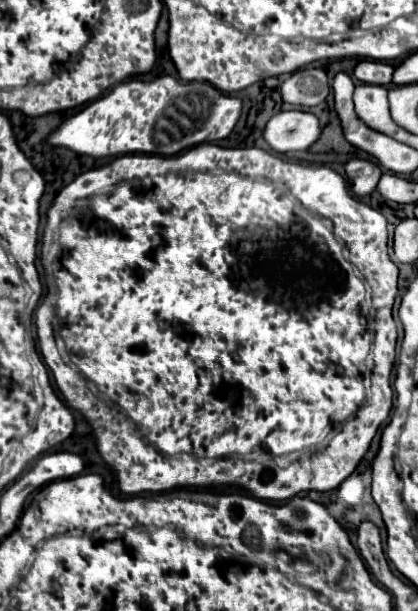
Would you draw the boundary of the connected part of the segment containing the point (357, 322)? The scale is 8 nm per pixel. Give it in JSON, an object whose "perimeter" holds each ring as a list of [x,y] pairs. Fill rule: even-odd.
{"perimeter":[[[202,143],[189,148],[182,155],[170,157],[140,153],[117,156],[112,163],[104,167],[78,175],[68,187],[64,187],[58,193],[52,209],[48,211],[48,223],[46,223],[41,240],[40,258],[45,272],[56,272],[45,274],[48,292],[44,294],[34,312],[36,327],[40,333],[38,343],[40,343],[43,362],[52,371],[55,384],[66,397],[68,407],[78,409],[88,419],[88,423],[94,427],[96,449],[102,455],[102,459],[114,469],[118,487],[124,495],[138,495],[146,491],[156,493],[156,491],[166,491],[174,487],[240,485],[258,499],[284,501],[284,499],[294,497],[300,491],[310,491],[310,489],[330,491],[330,489],[336,489],[358,467],[378,427],[388,419],[392,411],[390,371],[394,365],[396,341],[398,341],[392,308],[400,290],[398,265],[390,259],[390,253],[388,253],[388,221],[382,213],[368,207],[358,197],[354,197],[348,185],[344,183],[344,177],[332,171],[332,168],[326,164],[282,160],[257,147],[228,148],[213,143]],[[308,295],[310,295],[310,321],[306,319],[308,313],[304,313],[304,299],[308,305]],[[55,318],[62,322],[59,332],[56,332],[53,325]],[[373,322],[374,365],[372,365],[372,371],[366,373],[368,371],[366,357],[370,351],[368,327]],[[58,335],[66,341],[67,350],[71,353],[70,363],[64,361],[64,354],[58,350],[56,344]],[[366,375],[370,377],[368,395],[366,395],[366,385],[364,385]],[[294,451],[300,451],[296,461],[288,463],[286,467],[280,467],[276,463],[274,459],[276,455],[294,453]]]}

